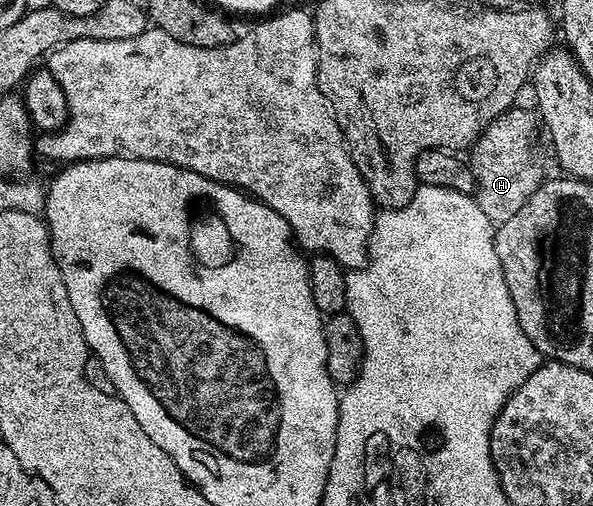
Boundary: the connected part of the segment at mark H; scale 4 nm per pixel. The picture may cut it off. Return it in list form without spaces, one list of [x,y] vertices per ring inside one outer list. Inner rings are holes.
[[[516,104],[505,114],[499,114],[481,132],[470,150],[470,165],[476,181],[474,197],[482,212],[486,212],[486,216],[490,216],[494,224],[505,222],[510,220],[510,216],[515,216],[518,208],[522,208],[522,204],[526,204],[526,200],[534,196],[545,177],[544,170],[536,159],[538,118],[531,109],[529,110],[523,110],[520,104]]]

